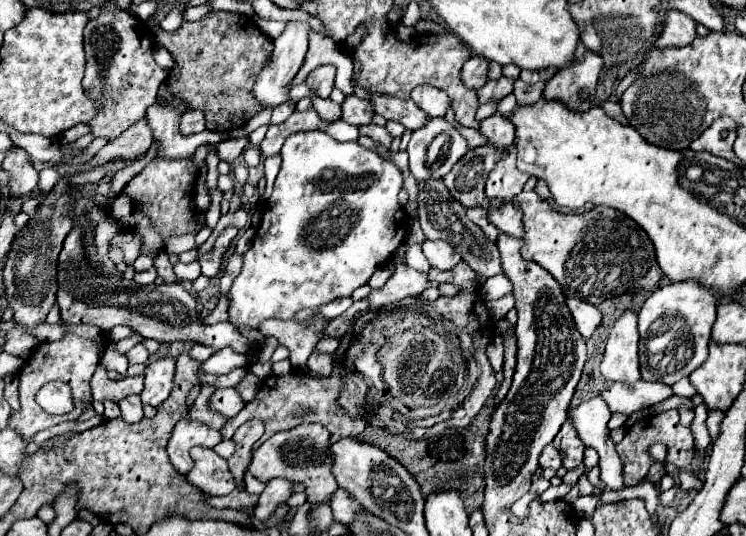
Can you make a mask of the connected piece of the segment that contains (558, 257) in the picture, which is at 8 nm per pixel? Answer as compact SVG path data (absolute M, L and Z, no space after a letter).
M523 191L513 197L515 207L523 209L523 223L525 223L525 245L523 245L523 257L539 263L545 267L561 285L563 293L567 297L577 297L585 303L599 305L607 299L613 299L617 295L623 295L633 289L653 289L661 281L661 269L657 263L655 247L649 239L649 235L627 215L621 211L609 209L609 207L593 207L587 213L581 215L563 215L549 207L545 199L541 199L535 191Z

